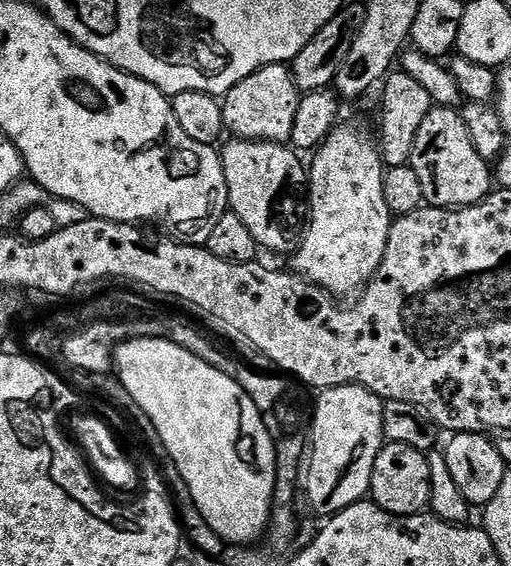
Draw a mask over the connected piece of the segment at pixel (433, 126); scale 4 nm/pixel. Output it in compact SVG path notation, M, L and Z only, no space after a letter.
M435 105L430 108L428 117L424 117L416 132L408 166L416 169L420 189L424 189L424 200L432 207L476 205L492 190L491 164L476 153L472 137L468 137L468 129L464 129L461 114L452 107Z

